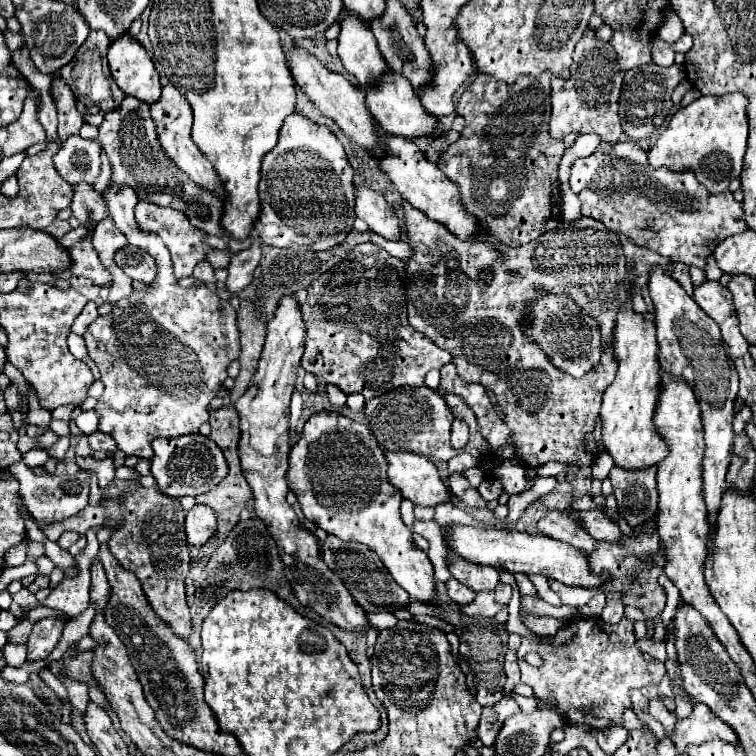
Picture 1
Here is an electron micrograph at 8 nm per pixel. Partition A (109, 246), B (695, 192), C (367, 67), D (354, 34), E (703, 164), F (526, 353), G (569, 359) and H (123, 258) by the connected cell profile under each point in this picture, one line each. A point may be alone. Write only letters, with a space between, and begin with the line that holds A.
A
B
C D
E
F
G
H

